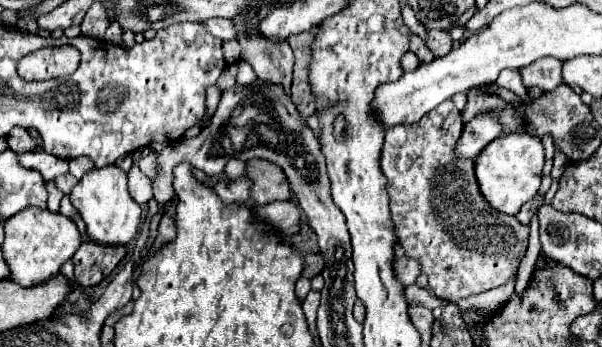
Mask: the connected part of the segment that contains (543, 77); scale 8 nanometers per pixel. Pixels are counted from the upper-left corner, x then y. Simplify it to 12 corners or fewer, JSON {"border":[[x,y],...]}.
{"border":[[544,58],[520,70],[528,88],[552,92],[564,84],[558,58]]}

